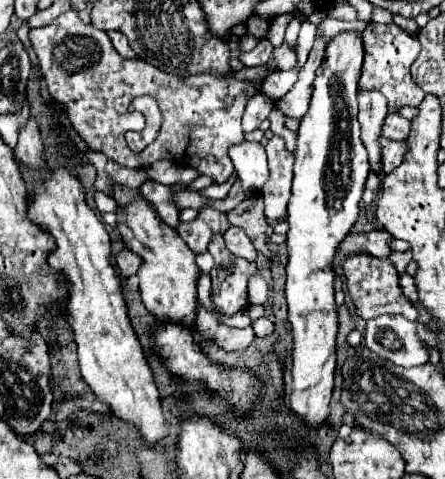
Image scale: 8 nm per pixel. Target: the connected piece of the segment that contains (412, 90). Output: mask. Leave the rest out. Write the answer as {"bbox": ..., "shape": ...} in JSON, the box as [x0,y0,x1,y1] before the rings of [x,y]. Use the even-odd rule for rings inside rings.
{"bbox":[358,23,424,111],"shape":[[[372,23],[372,29],[364,33],[364,65],[358,87],[360,89],[378,89],[388,99],[388,111],[396,111],[402,105],[416,107],[424,99],[424,91],[414,83],[410,75],[410,65],[414,57],[420,53],[420,43],[414,35],[402,31],[398,25],[380,25]]]}

